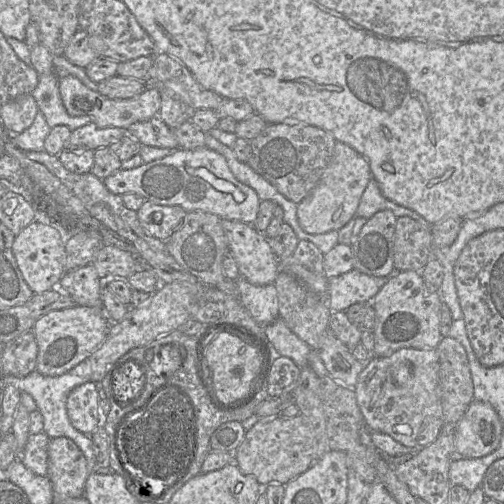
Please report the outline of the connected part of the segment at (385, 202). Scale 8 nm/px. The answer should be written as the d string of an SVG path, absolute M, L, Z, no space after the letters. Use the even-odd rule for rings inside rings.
M371 177L360 198L355 215L369 219L380 210L390 210L397 218L402 216L411 217L426 228L429 228L431 225L431 223L417 212L385 198L377 182Z

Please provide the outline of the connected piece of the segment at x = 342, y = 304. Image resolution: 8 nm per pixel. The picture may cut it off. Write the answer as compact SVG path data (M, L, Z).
M352 269L328 279L327 305L332 312L345 311L355 303L370 303L388 277L371 276Z

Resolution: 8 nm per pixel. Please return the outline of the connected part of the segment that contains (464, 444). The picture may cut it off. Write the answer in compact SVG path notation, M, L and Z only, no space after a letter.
M473 399L456 425L456 456L481 458L500 444L503 426L497 411L485 401Z

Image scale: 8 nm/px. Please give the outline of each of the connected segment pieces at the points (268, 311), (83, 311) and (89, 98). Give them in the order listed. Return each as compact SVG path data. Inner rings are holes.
M241 276L235 282L237 296L258 324L269 325L279 318L277 291L273 283L254 285Z
M75 305L42 315L32 328L38 346L35 370L49 376L66 373L99 346L107 334L109 325L110 321L103 308L90 306Z
M67 75L59 79L59 92L62 102L71 116L89 115L98 127L119 127L126 130L136 122L158 116L160 110L160 93L157 88L146 88L142 93L128 99L112 99L92 91L78 78Z

